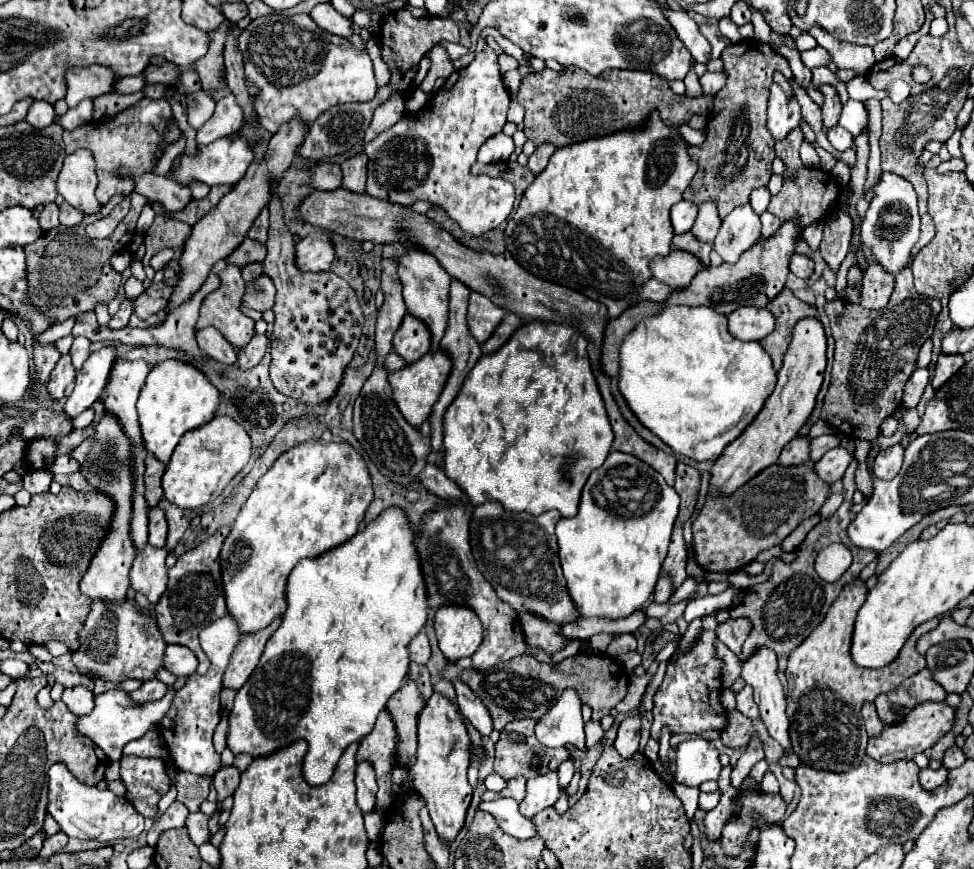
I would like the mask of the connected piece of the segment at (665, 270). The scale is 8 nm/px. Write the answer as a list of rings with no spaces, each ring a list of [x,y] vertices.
[[[670,251],[670,255],[656,257],[650,263],[652,277],[668,287],[686,287],[700,269],[700,261],[686,251]]]

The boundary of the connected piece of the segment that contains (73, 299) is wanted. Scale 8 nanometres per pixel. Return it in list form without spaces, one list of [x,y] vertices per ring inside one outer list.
[[[132,191],[130,193],[132,207],[130,213],[122,219],[122,223],[116,227],[116,233],[112,233],[108,239],[96,241],[90,239],[84,231],[88,225],[88,217],[72,227],[58,225],[56,229],[44,231],[34,243],[26,245],[26,257],[28,257],[28,287],[30,287],[30,299],[46,311],[56,323],[66,321],[68,317],[74,317],[76,313],[96,309],[98,303],[110,303],[118,295],[120,287],[120,273],[110,265],[112,255],[122,253],[136,233],[136,221],[142,213],[142,207],[148,205],[146,197]]]

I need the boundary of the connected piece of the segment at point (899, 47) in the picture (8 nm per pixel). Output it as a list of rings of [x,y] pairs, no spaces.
[[[928,13],[928,15],[926,15],[926,23],[924,23],[916,33],[910,33],[910,35],[902,37],[902,39],[896,43],[896,47],[894,47],[894,55],[896,55],[896,57],[908,57],[908,55],[910,55],[910,51],[914,49],[916,41],[918,41],[922,35],[926,35],[926,33],[928,33],[928,25],[930,25],[930,21],[932,21],[932,19],[934,19],[934,17]]]

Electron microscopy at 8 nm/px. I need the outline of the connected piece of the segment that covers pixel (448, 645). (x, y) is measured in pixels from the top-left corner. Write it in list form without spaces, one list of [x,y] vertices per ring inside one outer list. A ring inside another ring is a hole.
[[[442,605],[434,615],[434,629],[436,629],[440,649],[450,663],[454,663],[460,657],[472,657],[472,653],[482,643],[482,623],[480,623],[478,615],[474,615],[474,611],[470,611],[470,607]]]

